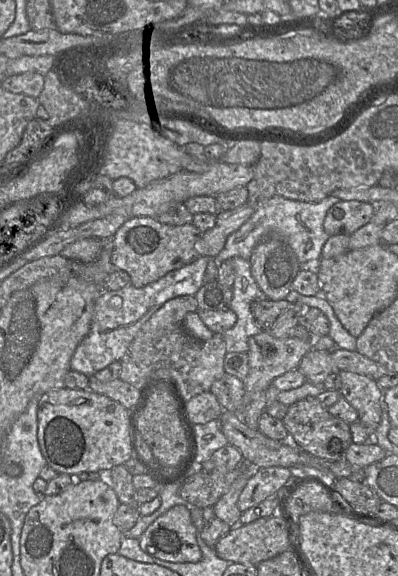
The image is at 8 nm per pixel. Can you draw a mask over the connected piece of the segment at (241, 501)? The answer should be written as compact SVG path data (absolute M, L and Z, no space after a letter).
M286 467L255 468L254 474L238 498L238 509L242 512L259 504L270 495L276 494L296 472Z

